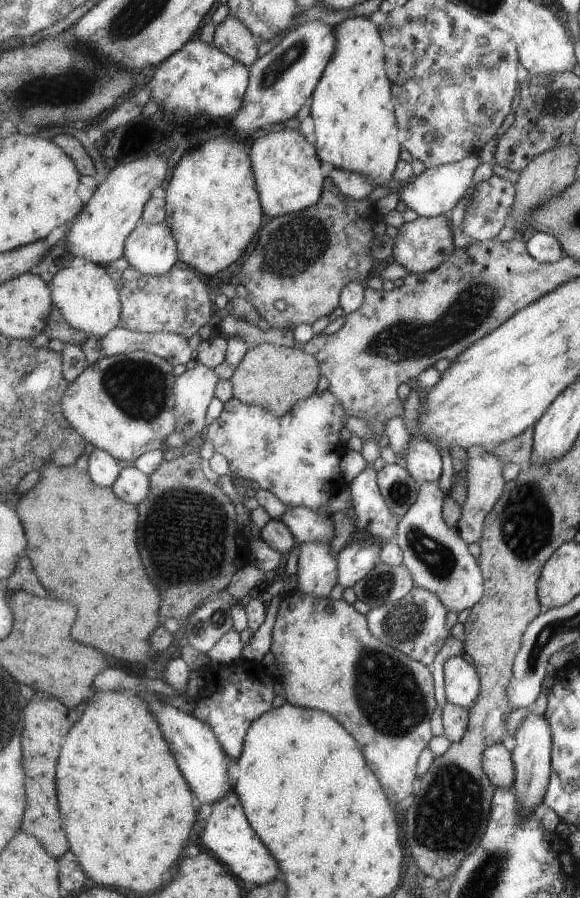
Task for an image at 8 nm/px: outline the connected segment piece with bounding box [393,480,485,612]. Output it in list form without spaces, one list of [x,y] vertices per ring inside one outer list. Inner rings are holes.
[[[435,482],[419,484],[418,497],[398,524],[393,543],[402,553],[402,566],[407,568],[415,587],[434,593],[447,612],[474,607],[485,591],[485,578],[477,568],[475,558],[467,552],[467,544],[455,528],[443,521],[442,505],[445,495]]]

